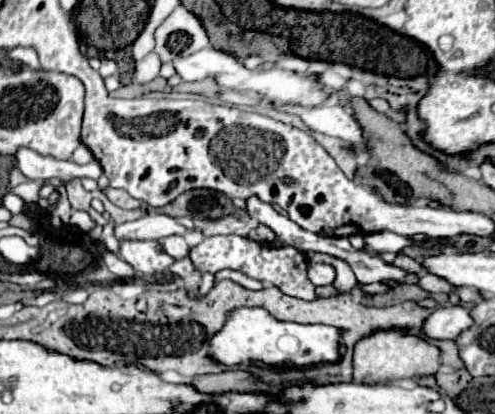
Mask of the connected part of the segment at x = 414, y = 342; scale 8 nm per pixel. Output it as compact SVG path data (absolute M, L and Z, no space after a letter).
M376 330L364 336L354 346L354 380L370 384L382 382L384 378L414 378L422 374L436 374L440 368L440 350L428 344L424 338L408 334L404 330Z

